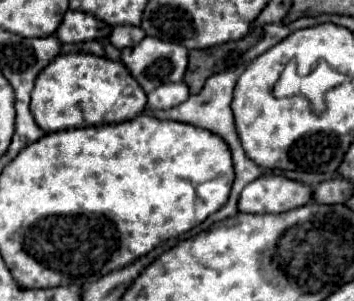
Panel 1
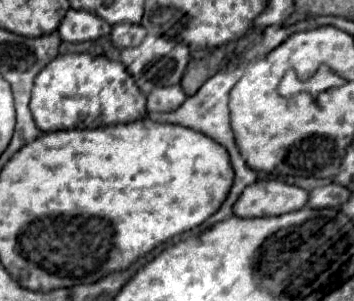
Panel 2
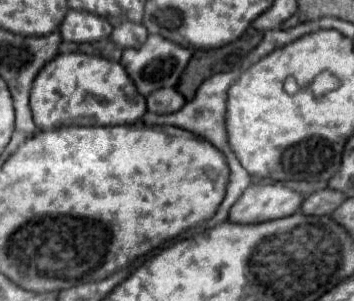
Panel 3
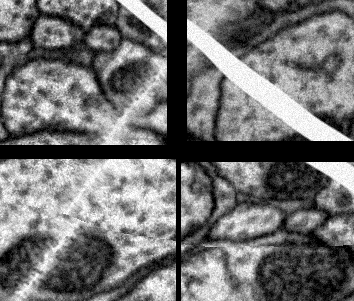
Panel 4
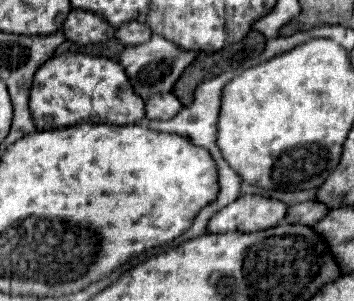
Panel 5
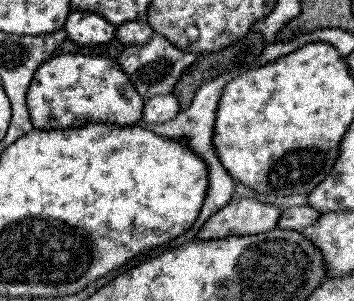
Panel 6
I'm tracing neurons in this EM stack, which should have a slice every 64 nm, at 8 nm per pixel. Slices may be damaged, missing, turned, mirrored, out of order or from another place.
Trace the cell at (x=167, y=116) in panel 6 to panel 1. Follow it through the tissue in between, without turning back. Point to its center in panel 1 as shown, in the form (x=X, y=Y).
(x=168, y=96)

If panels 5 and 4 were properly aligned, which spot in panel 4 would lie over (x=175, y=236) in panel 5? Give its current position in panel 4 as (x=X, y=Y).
(x=187, y=251)

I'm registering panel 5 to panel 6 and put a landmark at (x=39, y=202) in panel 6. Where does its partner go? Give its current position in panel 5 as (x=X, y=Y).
(x=39, y=202)

